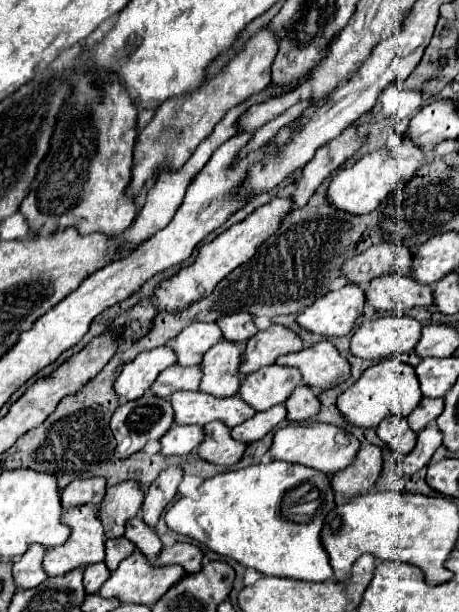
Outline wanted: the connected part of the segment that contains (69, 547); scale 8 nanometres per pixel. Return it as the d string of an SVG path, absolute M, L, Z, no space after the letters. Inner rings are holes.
M84 504L84 506L76 506L70 508L64 514L64 522L68 522L68 526L72 528L70 538L62 544L62 546L54 546L46 552L44 556L44 570L48 572L48 576L60 576L68 570L74 570L76 566L86 566L92 562L100 562L104 560L104 542L106 542L106 534L104 534L104 526L102 520L98 518L98 506L94 504Z

